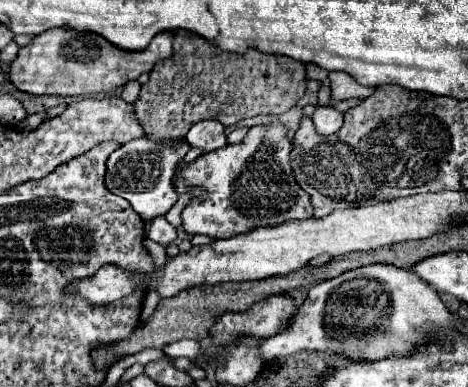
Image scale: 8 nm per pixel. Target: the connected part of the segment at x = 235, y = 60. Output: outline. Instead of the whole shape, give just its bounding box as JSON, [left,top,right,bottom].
[133,29,307,141]

